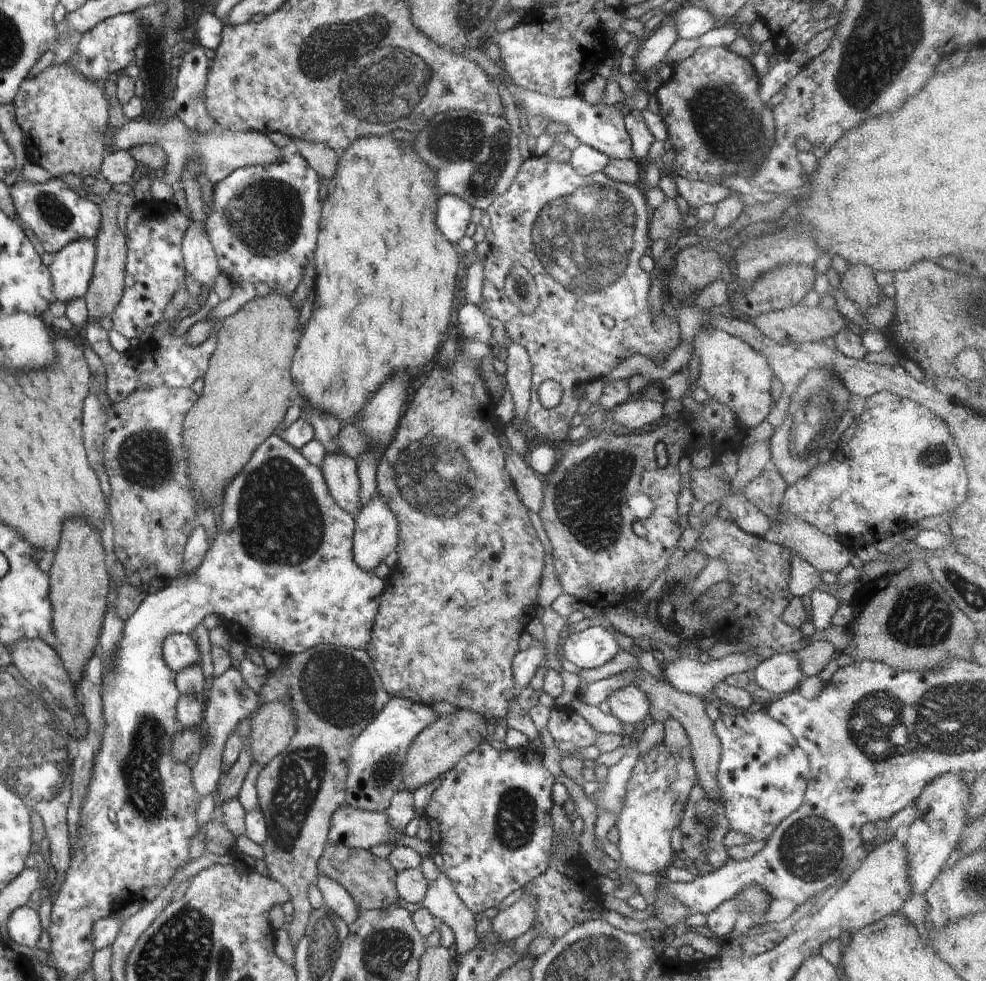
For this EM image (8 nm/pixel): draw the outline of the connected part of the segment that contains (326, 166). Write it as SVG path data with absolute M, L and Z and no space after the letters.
M300 139L293 141L292 148L304 157L304 160L319 174L323 181L332 182L336 166L338 166L339 153L325 144Z

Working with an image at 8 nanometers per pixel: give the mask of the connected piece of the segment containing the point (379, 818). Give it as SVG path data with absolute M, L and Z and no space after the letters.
M343 804L330 818L328 842L369 851L378 844L396 844L397 836L388 826L385 812L360 810Z

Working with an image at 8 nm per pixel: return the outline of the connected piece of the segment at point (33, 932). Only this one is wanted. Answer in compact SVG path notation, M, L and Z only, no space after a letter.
M24 905L12 912L7 920L8 934L15 946L34 948L42 933L38 913L30 906Z

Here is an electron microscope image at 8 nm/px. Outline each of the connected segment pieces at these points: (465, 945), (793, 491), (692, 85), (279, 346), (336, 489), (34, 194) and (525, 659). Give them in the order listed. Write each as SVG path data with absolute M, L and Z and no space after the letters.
M430 856L421 857L419 869L423 872L427 880L427 891L422 906L426 908L438 922L447 924L452 928L456 939L453 947L454 954L458 958L461 958L466 952L476 950L476 948L479 947L479 939L476 934L476 920L474 919L473 912L470 912L466 904L458 898L448 876L434 864L433 858Z
M880 391L872 396L866 398L865 409L863 414L856 422L856 431L852 436L852 439L847 442L844 436L839 438L837 446L843 448L843 452L840 452L840 458L834 458L828 463L818 463L810 472L806 478L798 480L795 486L789 486L784 491L782 497L782 504L780 509L782 512L788 512L794 516L798 516L800 520L805 520L808 524L816 527L820 532L831 536L833 539L845 544L853 551L858 547L863 547L869 544L874 544L876 540L880 540L884 534L898 534L912 526L914 523L919 523L924 518L930 518L930 516L940 515L946 512L954 511L956 507L966 498L968 489L968 475L966 470L966 463L960 454L960 449L952 438L948 426L946 423L936 416L931 410L924 406L920 406L915 400L906 398L900 398L888 391Z
M700 47L692 56L673 65L672 76L660 84L656 93L659 112L668 126L669 139L676 150L670 165L671 176L719 184L722 178L737 174L750 182L762 166L776 130L772 120L772 107L760 102L759 79L750 59L732 52L729 47Z
M271 291L268 296L256 296L254 299L246 302L238 312L226 317L222 320L222 327L217 333L217 345L216 349L212 353L212 358L208 363L208 368L202 377L204 380L204 387L202 395L196 400L196 404L188 410L186 414L186 420L184 420L184 430L182 430L182 436L184 436L184 448L186 448L186 454L188 454L188 478L192 480L192 489L194 490L197 500L202 500L204 504L213 507L224 494L224 488L228 486L228 482L232 482L237 474L242 472L242 468L246 466L248 460L250 460L251 454L268 438L272 435L274 430L284 422L286 412L290 406L298 403L300 398L301 388L298 386L298 382L292 378L292 372L290 372L291 361L294 358L296 348L300 342L300 336L302 336L302 329L304 324L300 324L300 310L298 306L292 304L292 295L284 296L280 292Z
M341 451L330 452L319 470L338 506L355 516L361 508L357 462Z
M20 173L9 190L17 216L28 225L30 233L38 238L44 250L50 254L62 251L75 240L94 239L100 232L100 222L103 222L100 208L90 202L90 197L75 193L58 177L38 183L24 180Z
M529 640L528 650L518 651L513 658L512 674L516 688L528 687L538 667L544 664L548 655L545 646L538 640Z

